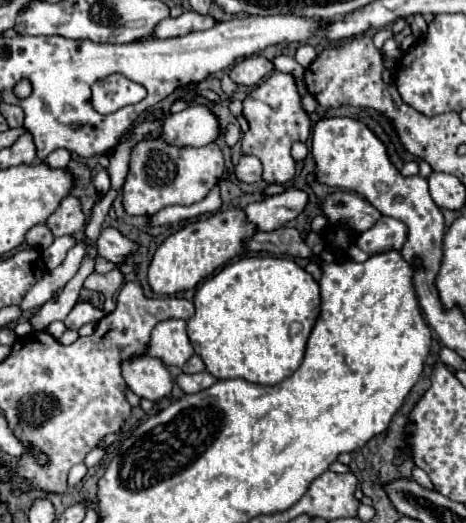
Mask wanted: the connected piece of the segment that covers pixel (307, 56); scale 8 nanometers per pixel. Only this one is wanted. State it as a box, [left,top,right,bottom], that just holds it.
[296,45,316,69]

